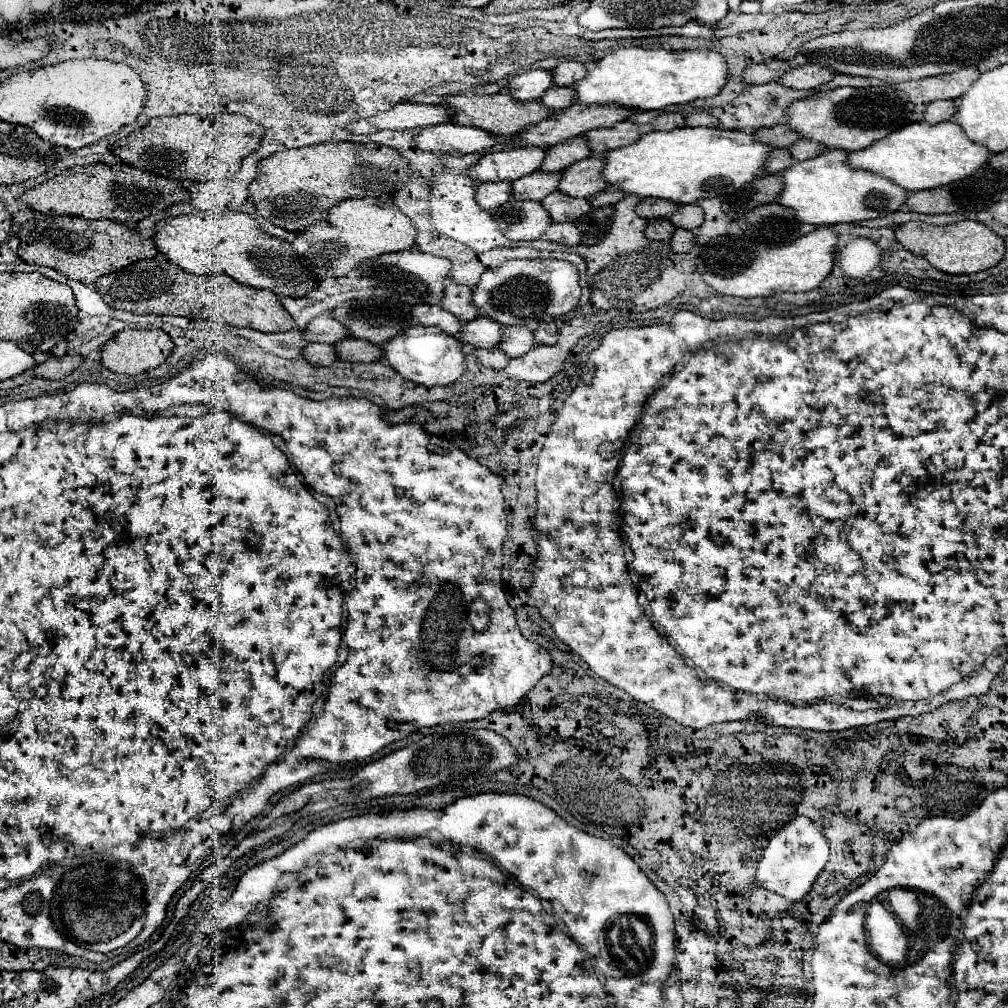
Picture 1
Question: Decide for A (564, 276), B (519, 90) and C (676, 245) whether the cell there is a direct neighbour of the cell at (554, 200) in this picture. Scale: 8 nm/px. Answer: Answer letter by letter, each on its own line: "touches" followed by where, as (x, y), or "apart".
A: apart
B: apart
C: apart

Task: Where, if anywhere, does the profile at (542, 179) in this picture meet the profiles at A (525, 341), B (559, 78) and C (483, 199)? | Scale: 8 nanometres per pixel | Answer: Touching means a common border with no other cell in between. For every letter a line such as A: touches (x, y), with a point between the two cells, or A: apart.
A: apart
B: apart
C: touches (511, 190)

